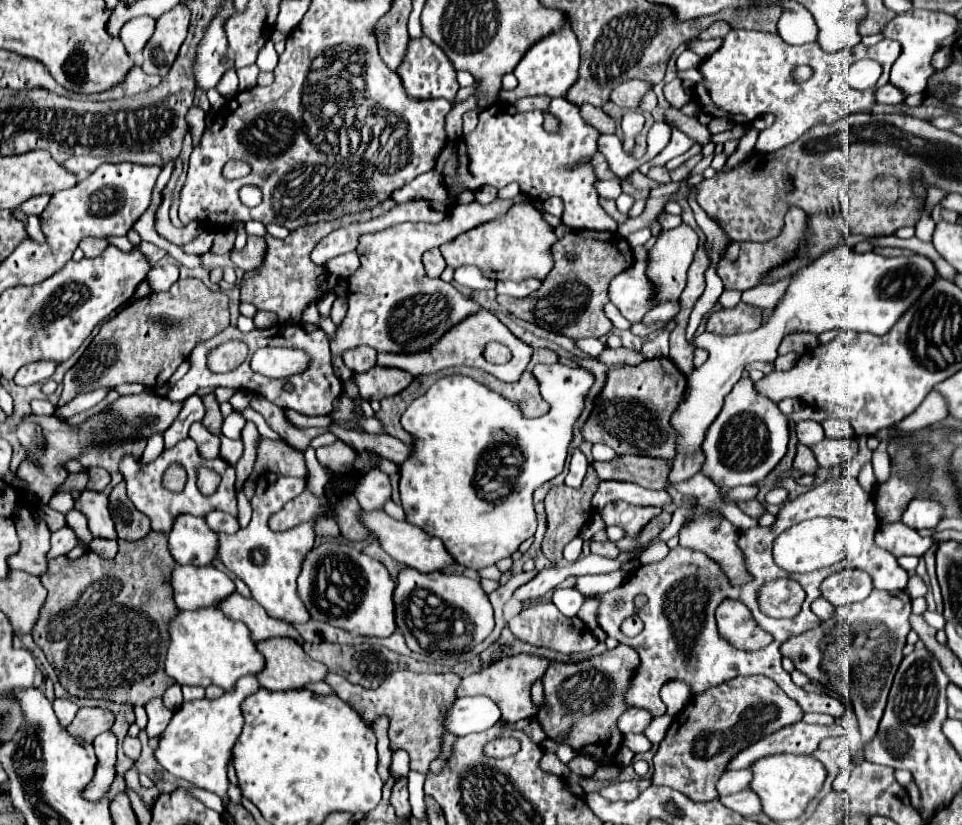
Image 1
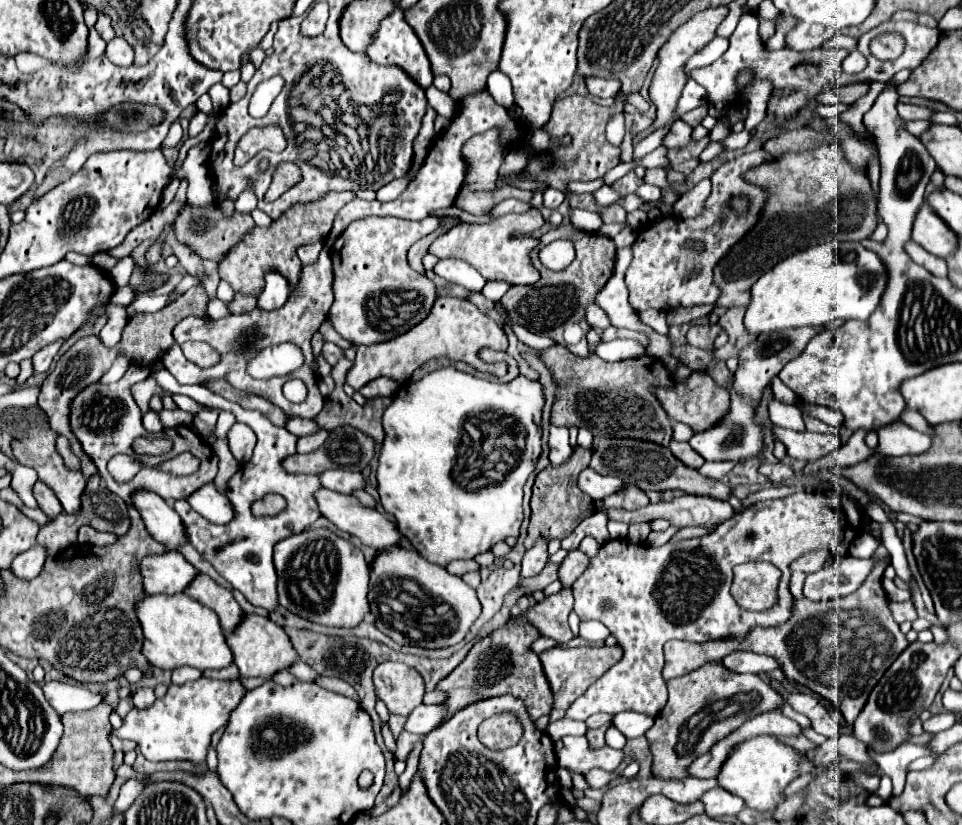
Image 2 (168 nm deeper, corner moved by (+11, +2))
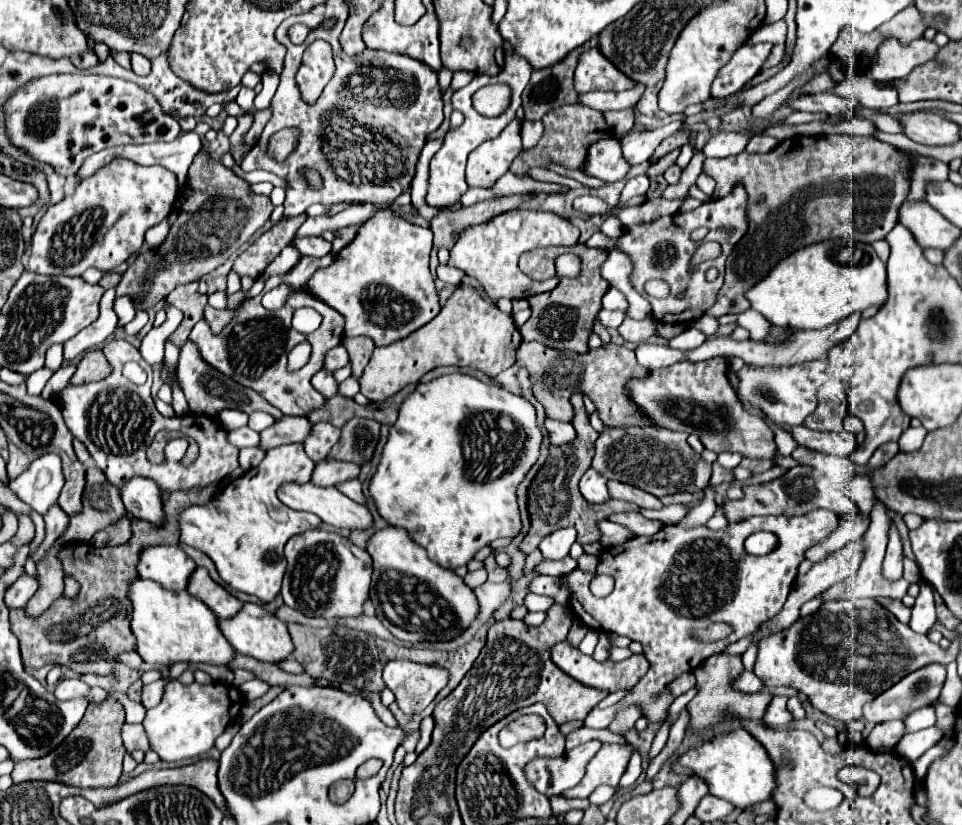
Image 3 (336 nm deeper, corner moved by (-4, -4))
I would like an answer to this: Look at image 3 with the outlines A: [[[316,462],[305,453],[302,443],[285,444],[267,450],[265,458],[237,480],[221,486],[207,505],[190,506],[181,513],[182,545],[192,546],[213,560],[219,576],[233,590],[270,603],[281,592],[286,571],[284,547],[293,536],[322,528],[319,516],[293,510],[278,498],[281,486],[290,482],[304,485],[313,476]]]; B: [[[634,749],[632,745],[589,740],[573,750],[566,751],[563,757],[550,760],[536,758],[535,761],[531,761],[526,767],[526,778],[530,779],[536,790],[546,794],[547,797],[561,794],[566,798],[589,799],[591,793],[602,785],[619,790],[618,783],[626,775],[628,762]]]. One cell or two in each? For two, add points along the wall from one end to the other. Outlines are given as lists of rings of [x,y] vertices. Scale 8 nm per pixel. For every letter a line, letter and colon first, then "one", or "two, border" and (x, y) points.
A: one
B: two, border (602, 743), (588, 760), (582, 779), (576, 785), (566, 789), (562, 794)

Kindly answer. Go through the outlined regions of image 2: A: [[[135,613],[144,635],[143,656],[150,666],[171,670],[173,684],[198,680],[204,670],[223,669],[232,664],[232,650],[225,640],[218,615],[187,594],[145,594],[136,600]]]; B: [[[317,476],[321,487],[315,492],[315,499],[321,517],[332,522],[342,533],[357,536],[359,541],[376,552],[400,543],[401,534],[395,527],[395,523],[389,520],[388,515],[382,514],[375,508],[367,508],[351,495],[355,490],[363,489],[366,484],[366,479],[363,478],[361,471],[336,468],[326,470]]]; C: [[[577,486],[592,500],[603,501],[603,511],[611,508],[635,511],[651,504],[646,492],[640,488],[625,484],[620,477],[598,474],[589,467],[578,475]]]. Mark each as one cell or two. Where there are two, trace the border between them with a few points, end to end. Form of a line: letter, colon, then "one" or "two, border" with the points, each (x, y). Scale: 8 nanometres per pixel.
A: two, border (172, 671), (176, 667), (190, 666), (197, 668), (201, 672)
B: two, border (321, 487), (327, 487), (350, 495)
C: two, border (626, 485), (613, 491), (603, 500)

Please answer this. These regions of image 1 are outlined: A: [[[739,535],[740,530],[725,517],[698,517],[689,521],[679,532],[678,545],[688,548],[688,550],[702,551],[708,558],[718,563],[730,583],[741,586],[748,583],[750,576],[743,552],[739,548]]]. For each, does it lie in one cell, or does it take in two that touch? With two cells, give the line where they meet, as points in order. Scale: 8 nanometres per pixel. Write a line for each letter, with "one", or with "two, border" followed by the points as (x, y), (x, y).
A: one

